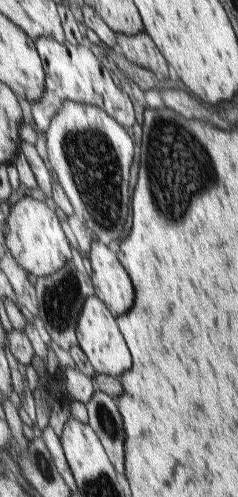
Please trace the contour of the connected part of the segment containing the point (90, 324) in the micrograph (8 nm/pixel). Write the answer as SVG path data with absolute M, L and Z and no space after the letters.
M96 295L88 296L84 301L84 306L80 311L78 322L75 328L76 343L84 351L84 354L90 360L95 374L105 374L108 376L118 377L122 372L130 370L132 366L132 358L130 358L130 350L116 326L114 316L110 314L110 310Z

